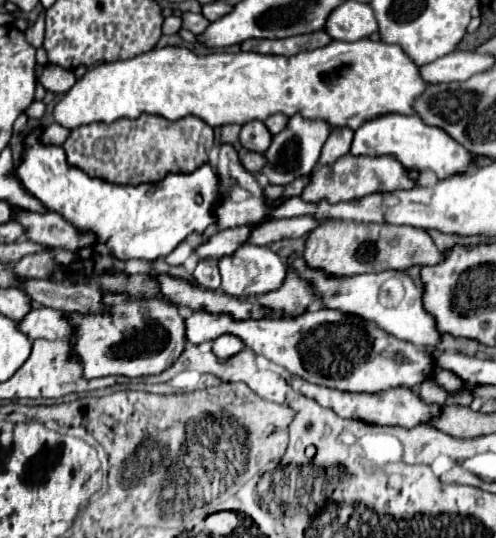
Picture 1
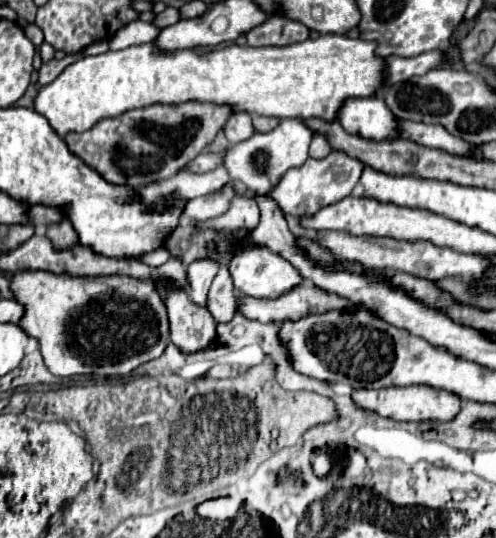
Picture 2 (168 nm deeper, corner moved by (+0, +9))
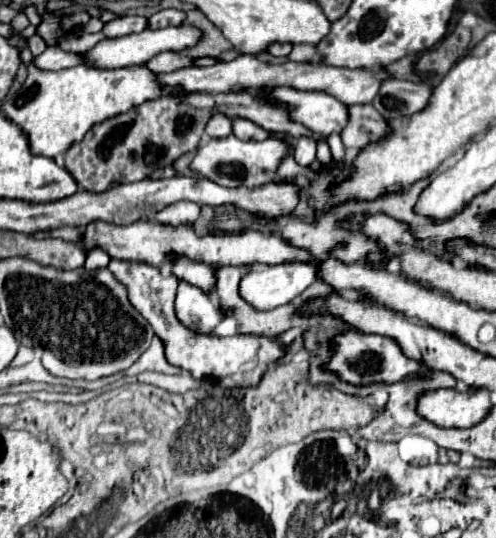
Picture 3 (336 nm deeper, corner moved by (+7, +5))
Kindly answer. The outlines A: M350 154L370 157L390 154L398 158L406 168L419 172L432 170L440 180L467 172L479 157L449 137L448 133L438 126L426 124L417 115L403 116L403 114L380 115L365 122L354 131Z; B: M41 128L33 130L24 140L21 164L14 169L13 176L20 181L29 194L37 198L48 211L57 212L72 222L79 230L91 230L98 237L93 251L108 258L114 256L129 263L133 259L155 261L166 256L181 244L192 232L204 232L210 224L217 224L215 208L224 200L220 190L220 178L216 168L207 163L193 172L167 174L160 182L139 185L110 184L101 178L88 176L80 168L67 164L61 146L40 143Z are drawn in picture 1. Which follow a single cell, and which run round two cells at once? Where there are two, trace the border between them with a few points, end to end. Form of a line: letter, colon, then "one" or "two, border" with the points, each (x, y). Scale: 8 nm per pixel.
A: one
B: one

